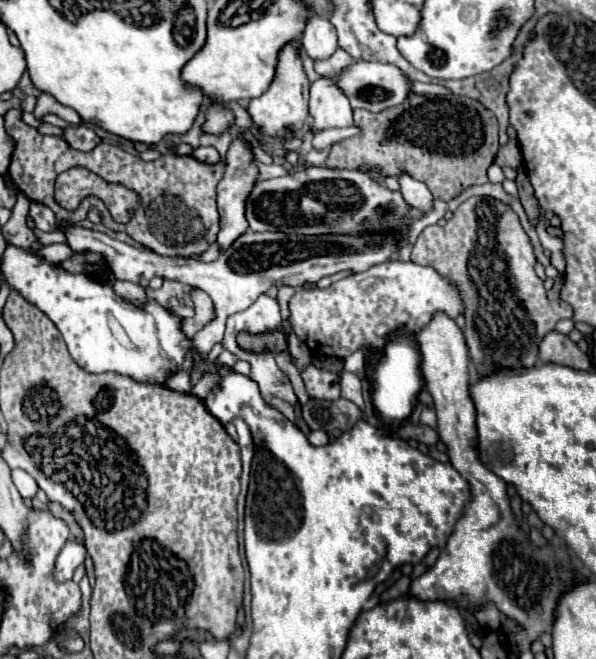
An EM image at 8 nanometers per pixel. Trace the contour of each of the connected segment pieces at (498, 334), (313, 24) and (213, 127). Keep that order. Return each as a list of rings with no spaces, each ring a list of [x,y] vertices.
[[[470,197],[456,211],[446,225],[426,227],[414,247],[412,261],[418,265],[434,267],[442,277],[446,277],[454,289],[458,289],[464,301],[464,337],[472,357],[472,369],[476,375],[490,373],[498,367],[532,367],[538,363],[538,343],[542,337],[554,329],[560,319],[572,317],[572,307],[564,301],[550,303],[542,279],[534,271],[534,247],[526,235],[518,215],[502,201],[492,197]]]
[[[312,15],[306,21],[306,29],[304,29],[304,35],[302,35],[302,45],[304,45],[304,53],[308,57],[312,57],[314,61],[330,57],[338,47],[334,25],[326,17]]]
[[[212,103],[210,111],[206,115],[204,131],[208,131],[208,133],[222,133],[232,121],[234,121],[234,115],[232,115],[232,111],[228,111],[224,107],[224,103]]]

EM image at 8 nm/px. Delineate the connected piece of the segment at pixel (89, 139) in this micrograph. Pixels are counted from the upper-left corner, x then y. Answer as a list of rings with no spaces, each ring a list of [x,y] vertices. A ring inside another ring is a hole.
[[[82,125],[64,129],[64,139],[70,143],[70,147],[78,151],[92,151],[100,143],[100,137],[90,127],[82,127]]]

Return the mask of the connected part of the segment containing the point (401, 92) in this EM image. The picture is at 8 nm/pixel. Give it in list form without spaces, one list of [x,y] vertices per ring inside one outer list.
[[[358,61],[350,65],[342,75],[338,75],[338,87],[348,95],[354,109],[360,107],[372,113],[380,113],[382,109],[400,105],[412,93],[412,81],[396,65],[366,63],[366,61]]]

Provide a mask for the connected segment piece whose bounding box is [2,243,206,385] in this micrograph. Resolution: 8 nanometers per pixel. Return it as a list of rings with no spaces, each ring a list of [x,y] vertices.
[[[6,243],[2,253],[2,281],[54,321],[72,359],[88,373],[112,371],[140,383],[164,385],[170,375],[182,369],[188,353],[194,359],[190,375],[206,363],[206,357],[194,349],[192,339],[184,335],[182,317],[154,299],[134,305],[118,297],[110,285],[100,283],[86,273],[70,273],[12,243]]]

